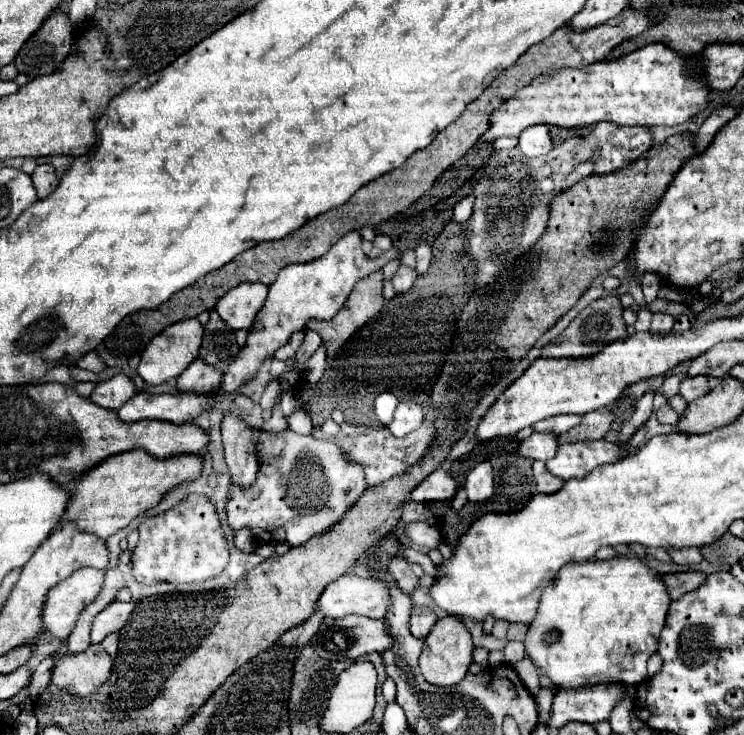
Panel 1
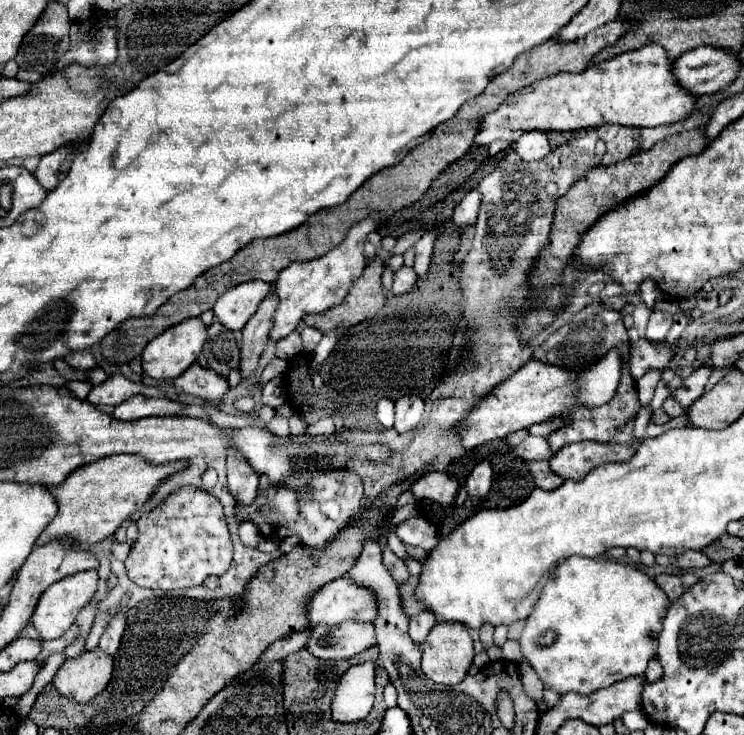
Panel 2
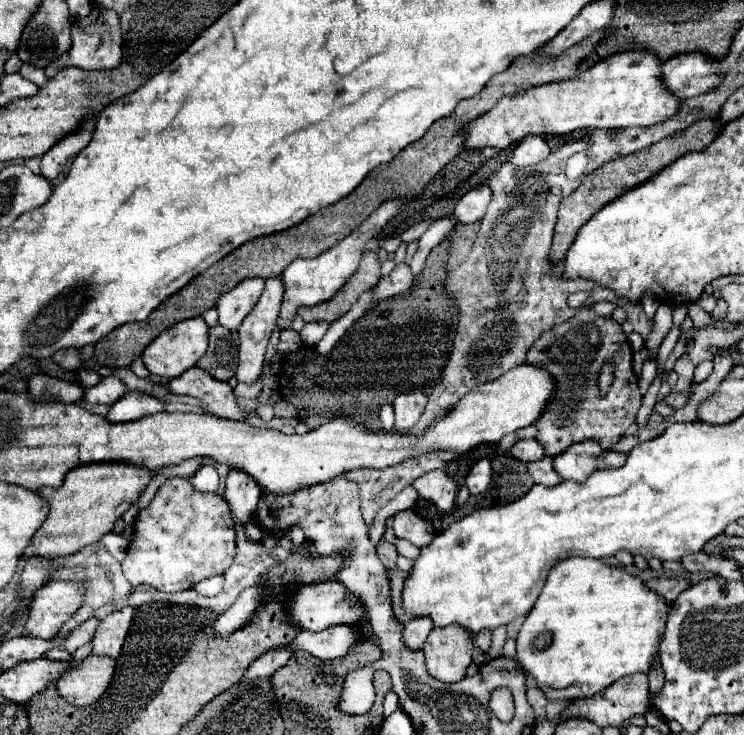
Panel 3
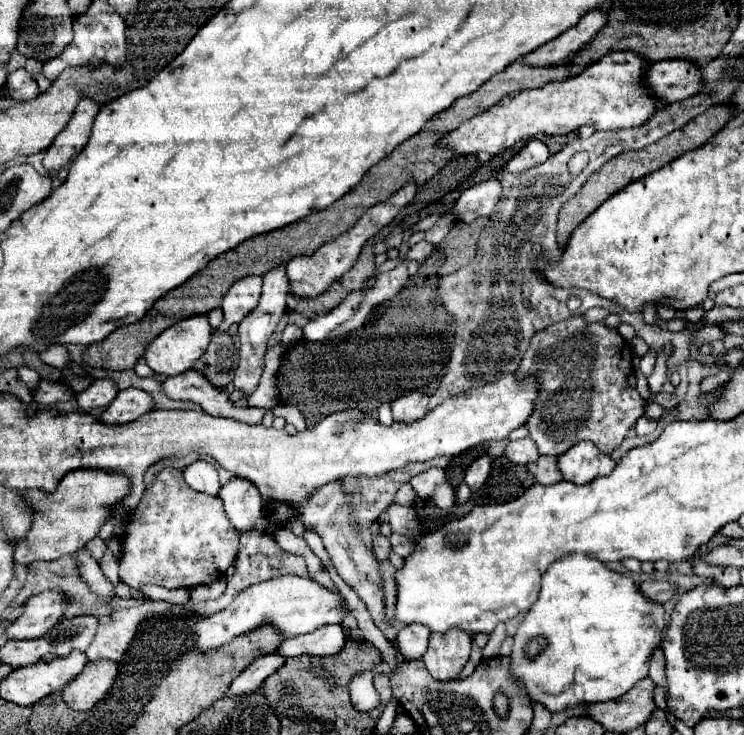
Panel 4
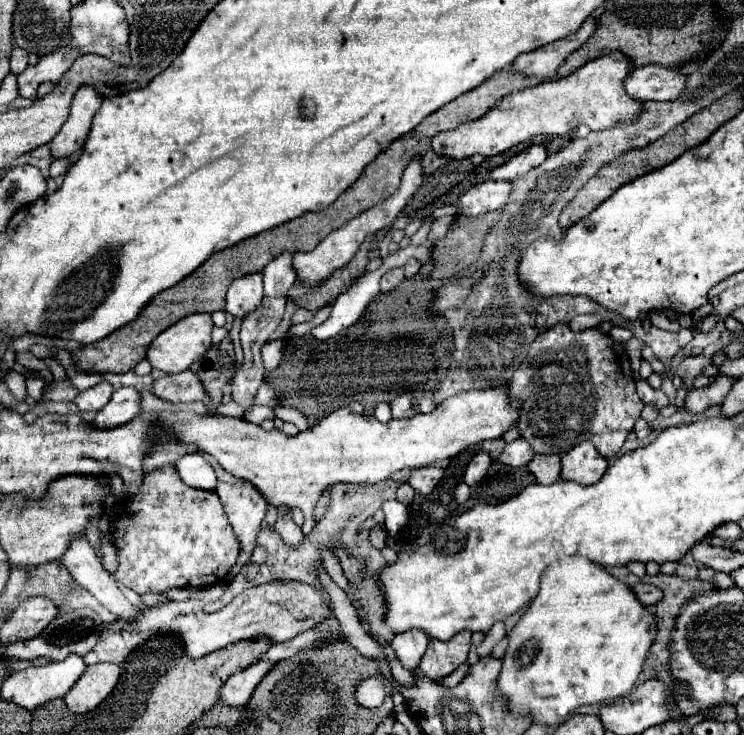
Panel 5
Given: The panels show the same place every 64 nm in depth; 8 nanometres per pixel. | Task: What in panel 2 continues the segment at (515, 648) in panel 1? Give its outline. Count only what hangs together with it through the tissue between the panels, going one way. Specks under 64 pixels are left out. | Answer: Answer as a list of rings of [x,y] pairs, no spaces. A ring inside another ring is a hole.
[[[506,640],[506,644],[502,646],[502,656],[504,656],[504,660],[520,662],[520,660],[522,660],[522,654],[520,654],[518,642],[516,642],[516,640]]]

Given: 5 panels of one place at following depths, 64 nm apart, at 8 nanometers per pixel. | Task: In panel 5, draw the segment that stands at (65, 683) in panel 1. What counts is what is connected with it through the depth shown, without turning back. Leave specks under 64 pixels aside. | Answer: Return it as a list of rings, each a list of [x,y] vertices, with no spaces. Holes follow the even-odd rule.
[[[96,664],[88,666],[80,676],[70,694],[64,696],[66,706],[74,714],[86,714],[98,708],[116,688],[120,680],[120,666],[116,664]]]

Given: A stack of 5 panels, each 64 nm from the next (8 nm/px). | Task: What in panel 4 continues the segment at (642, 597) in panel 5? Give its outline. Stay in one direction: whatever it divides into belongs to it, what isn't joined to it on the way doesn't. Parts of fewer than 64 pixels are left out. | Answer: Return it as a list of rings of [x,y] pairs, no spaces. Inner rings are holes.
[[[648,580],[648,582],[642,582],[642,584],[640,584],[640,592],[642,592],[644,598],[648,598],[648,600],[654,600],[654,602],[664,604],[666,600],[672,598],[672,594],[674,594],[674,586],[668,584],[668,582]]]

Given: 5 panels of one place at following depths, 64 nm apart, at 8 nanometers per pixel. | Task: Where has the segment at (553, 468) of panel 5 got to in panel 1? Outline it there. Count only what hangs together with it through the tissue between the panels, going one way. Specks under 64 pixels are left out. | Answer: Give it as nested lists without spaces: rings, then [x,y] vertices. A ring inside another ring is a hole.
[[[536,460],[532,468],[534,468],[534,480],[536,480],[536,490],[538,492],[552,494],[552,492],[556,492],[556,490],[560,490],[564,486],[564,480],[556,478],[554,474],[550,474],[544,462]]]

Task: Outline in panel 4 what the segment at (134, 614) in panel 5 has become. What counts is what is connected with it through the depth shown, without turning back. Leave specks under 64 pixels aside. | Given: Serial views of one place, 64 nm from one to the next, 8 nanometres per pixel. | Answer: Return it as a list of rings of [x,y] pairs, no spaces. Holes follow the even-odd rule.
[[[80,548],[76,552],[76,566],[78,566],[78,574],[82,578],[82,582],[94,592],[100,594],[104,598],[116,598],[114,596],[114,584],[104,576],[100,562],[96,558],[92,558],[92,554],[88,552],[88,548]]]

